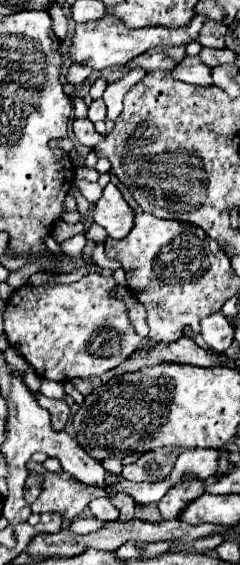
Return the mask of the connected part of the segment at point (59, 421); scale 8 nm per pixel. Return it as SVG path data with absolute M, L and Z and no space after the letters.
M36 394L36 400L40 406L44 406L50 412L52 418L52 430L64 430L68 416L70 416L70 408L66 404L66 400L50 400L42 394Z

